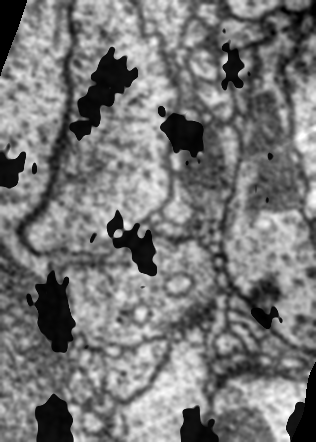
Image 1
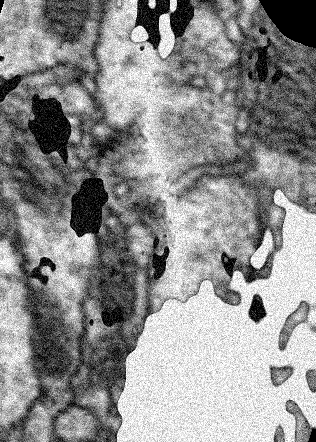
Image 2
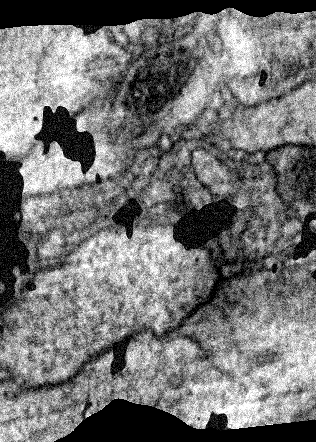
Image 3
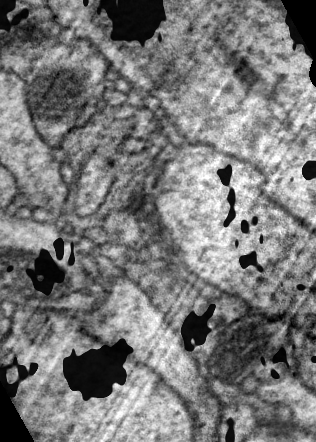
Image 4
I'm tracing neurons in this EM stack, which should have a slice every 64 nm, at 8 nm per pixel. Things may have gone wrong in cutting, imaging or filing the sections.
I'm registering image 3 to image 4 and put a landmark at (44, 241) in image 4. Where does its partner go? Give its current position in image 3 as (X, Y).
(183, 108)

